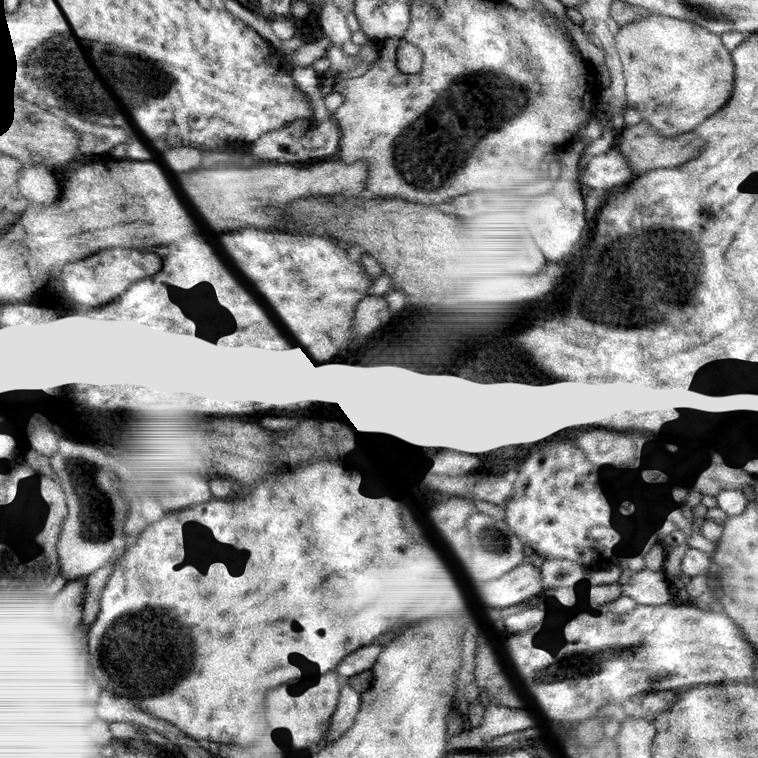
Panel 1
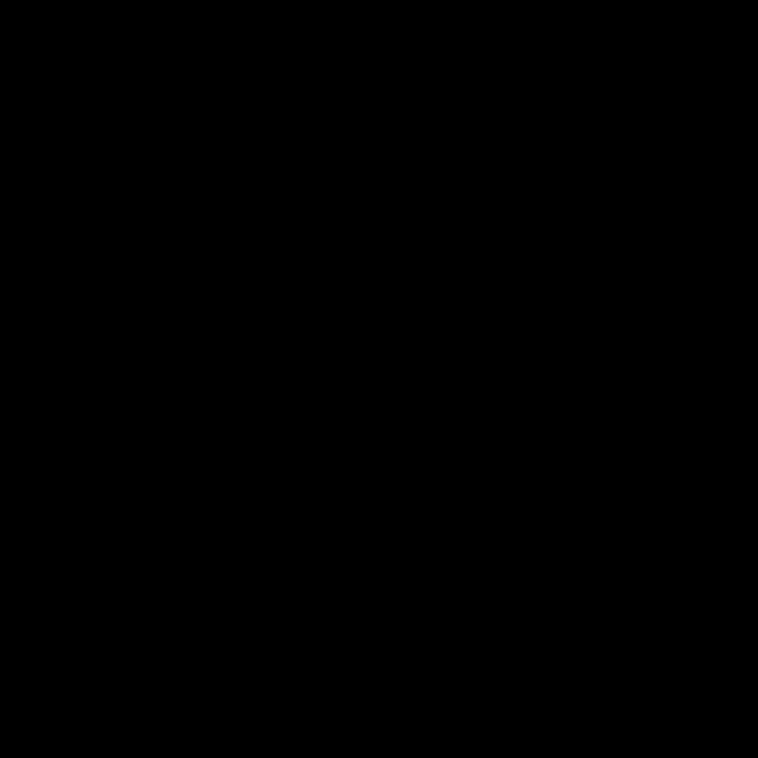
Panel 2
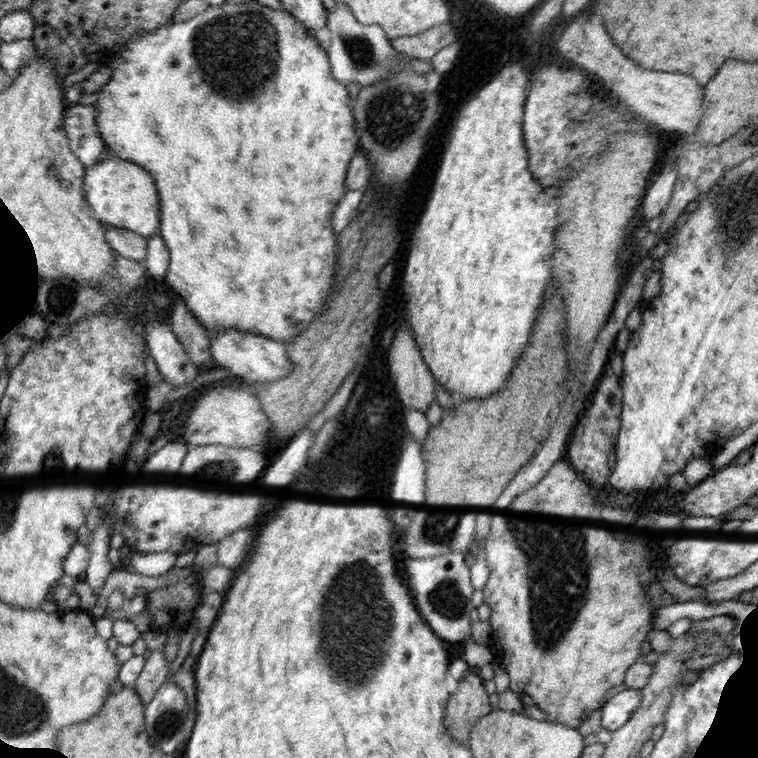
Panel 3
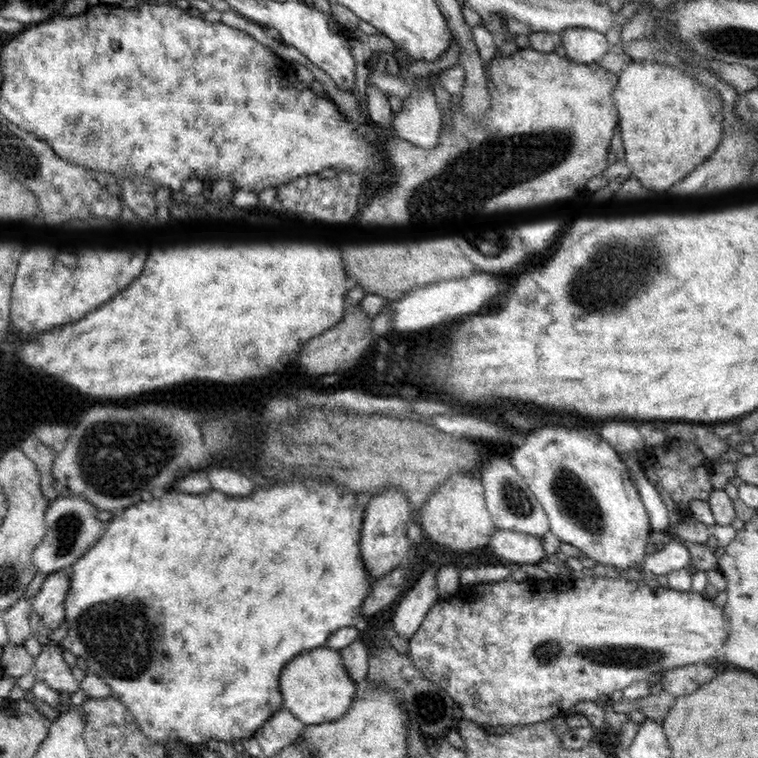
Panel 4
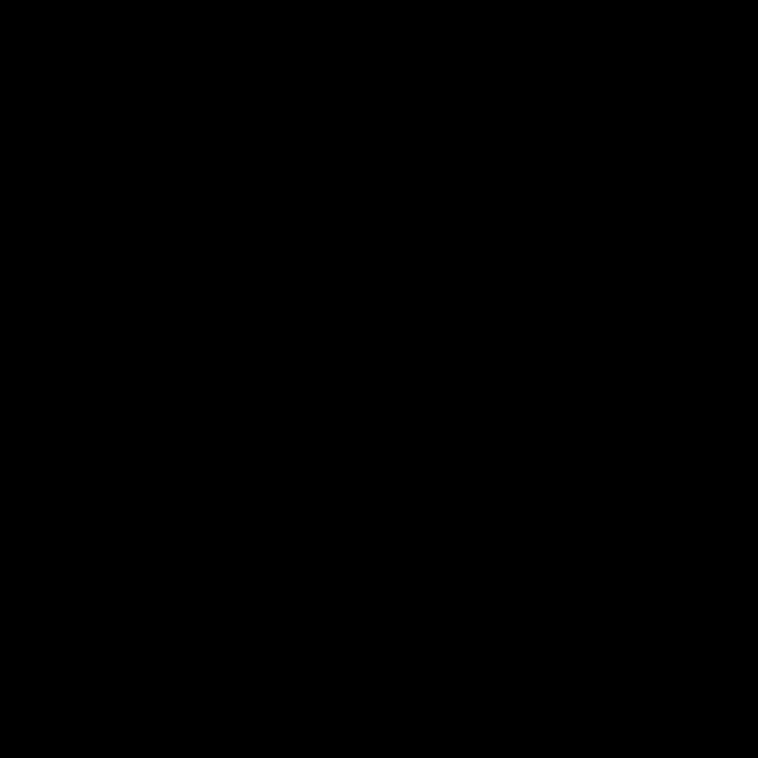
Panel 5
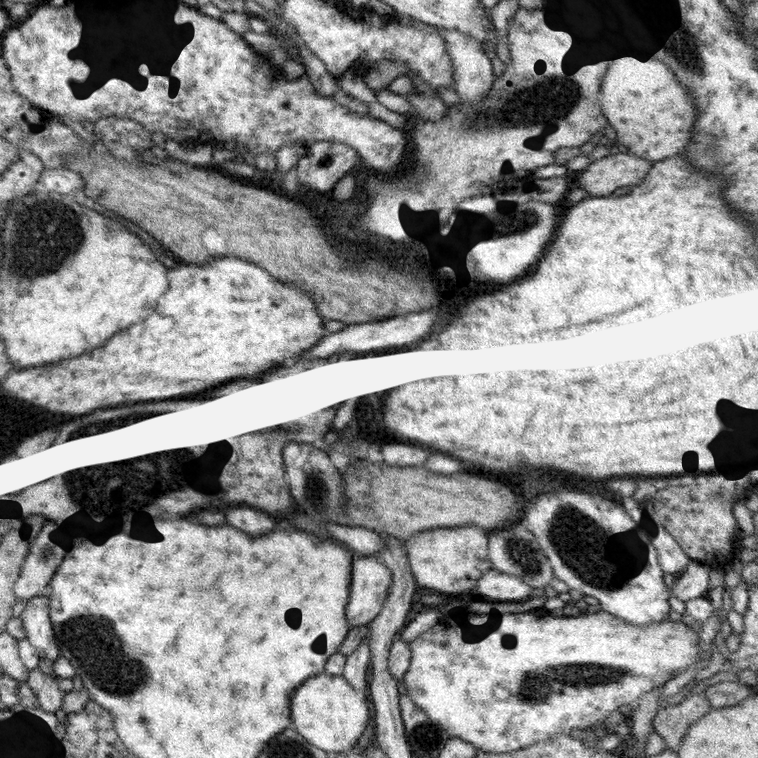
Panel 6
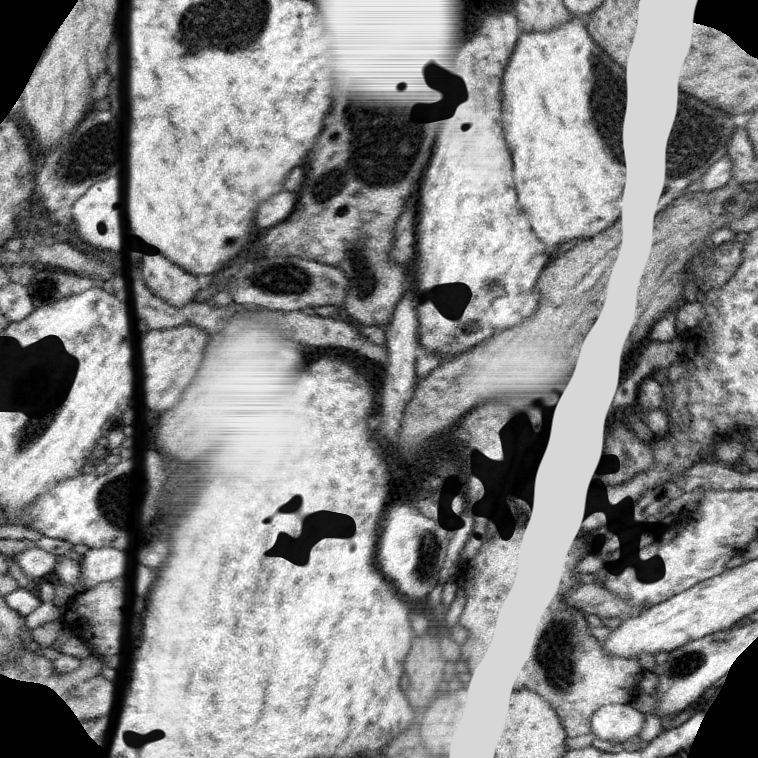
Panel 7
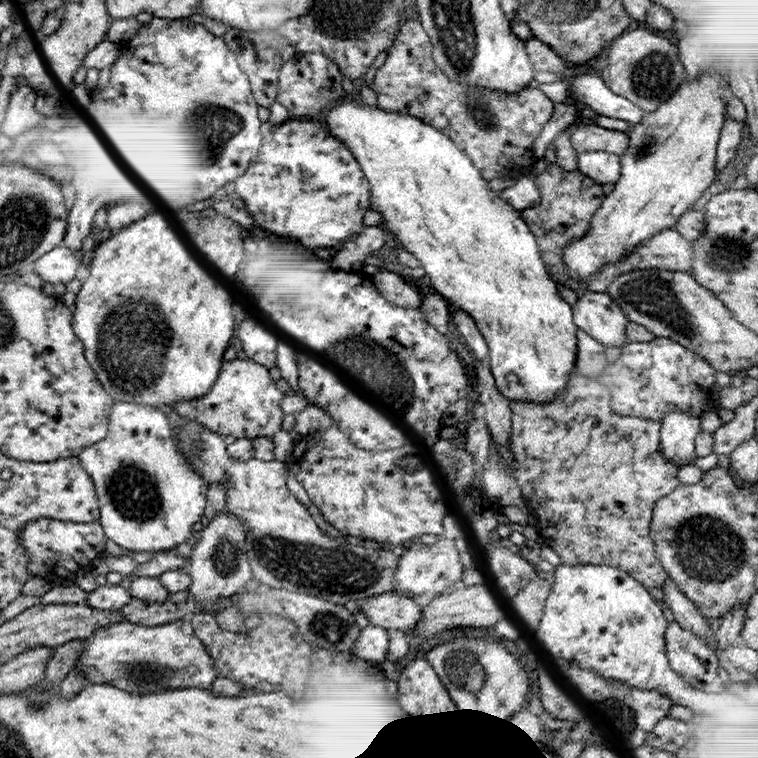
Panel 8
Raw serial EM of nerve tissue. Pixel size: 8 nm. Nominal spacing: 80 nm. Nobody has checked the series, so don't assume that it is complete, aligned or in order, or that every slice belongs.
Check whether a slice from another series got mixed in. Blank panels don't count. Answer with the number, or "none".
8

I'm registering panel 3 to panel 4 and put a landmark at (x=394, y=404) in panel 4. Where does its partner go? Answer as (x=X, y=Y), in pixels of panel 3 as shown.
(x=344, y=392)

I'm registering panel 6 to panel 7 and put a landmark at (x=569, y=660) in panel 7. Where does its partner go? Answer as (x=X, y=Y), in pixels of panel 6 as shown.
(x=548, y=84)

